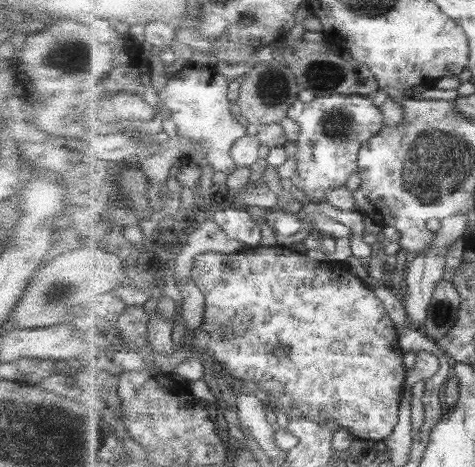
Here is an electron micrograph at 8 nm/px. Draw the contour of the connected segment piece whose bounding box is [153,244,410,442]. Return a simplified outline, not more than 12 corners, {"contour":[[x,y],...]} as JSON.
{"contour":[[205,252],[204,324],[154,351],[216,360],[268,404],[386,441],[404,366],[349,263]]}

